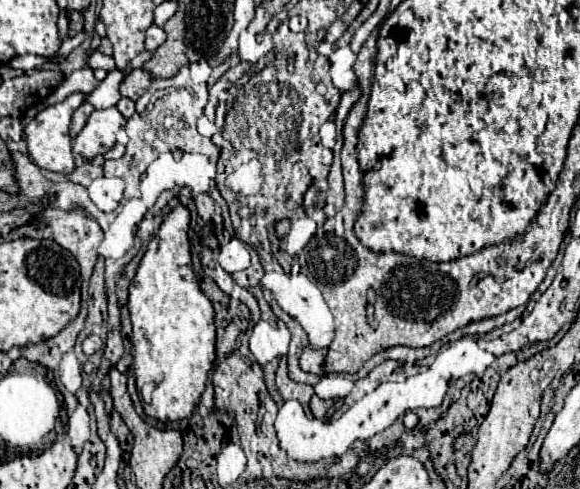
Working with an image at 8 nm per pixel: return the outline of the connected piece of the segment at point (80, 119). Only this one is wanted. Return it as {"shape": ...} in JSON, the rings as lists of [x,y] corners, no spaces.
{"shape":[[[82,103],[82,105],[74,111],[74,115],[72,115],[72,127],[70,127],[70,135],[72,135],[72,137],[76,137],[76,135],[80,133],[80,129],[86,125],[86,119],[90,117],[92,111],[94,111],[94,107],[92,107],[90,103]]]}

